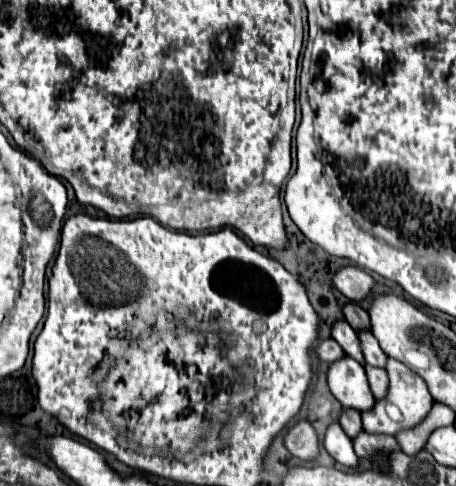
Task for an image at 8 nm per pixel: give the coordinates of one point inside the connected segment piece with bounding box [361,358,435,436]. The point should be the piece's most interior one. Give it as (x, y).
(408, 402)

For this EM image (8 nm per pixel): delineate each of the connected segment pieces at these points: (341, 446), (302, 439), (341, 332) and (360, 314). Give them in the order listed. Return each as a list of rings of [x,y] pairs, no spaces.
[[[331,424],[325,434],[325,450],[343,466],[347,468],[357,468],[359,466],[359,456],[353,452],[353,442],[351,438],[339,428],[339,424]]]
[[[301,420],[299,424],[295,424],[295,426],[287,432],[287,436],[285,436],[285,446],[287,446],[287,450],[289,450],[293,456],[297,456],[297,458],[301,458],[301,460],[305,460],[305,462],[317,460],[317,456],[319,456],[319,438],[317,438],[317,432],[315,432],[315,428],[313,428],[309,422],[305,422],[305,420]]]
[[[343,320],[343,322],[335,322],[333,326],[333,338],[343,346],[343,350],[357,360],[361,366],[365,366],[365,358],[361,356],[361,346],[357,342],[357,332]]]
[[[347,304],[345,308],[343,308],[343,312],[345,312],[345,320],[353,326],[353,328],[365,328],[365,330],[369,330],[369,314],[367,314],[367,310],[363,310],[359,304]]]

